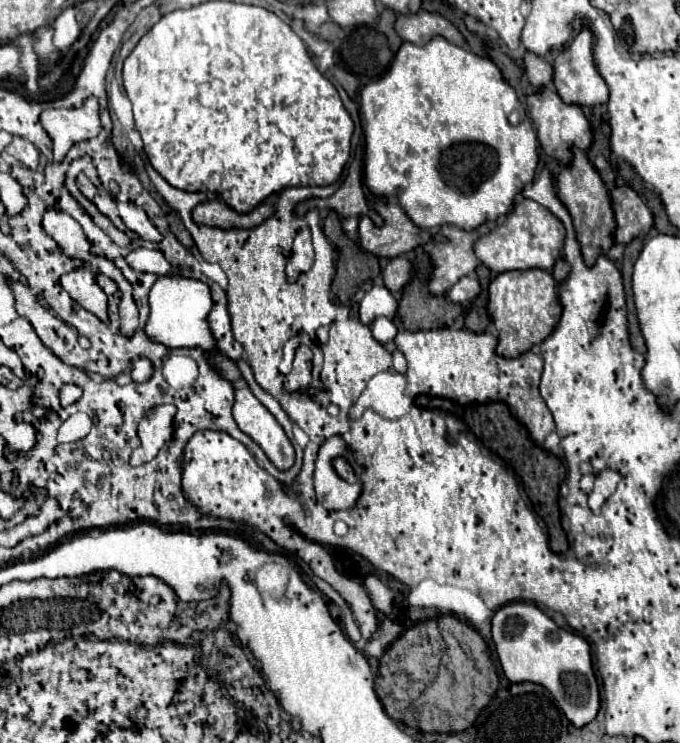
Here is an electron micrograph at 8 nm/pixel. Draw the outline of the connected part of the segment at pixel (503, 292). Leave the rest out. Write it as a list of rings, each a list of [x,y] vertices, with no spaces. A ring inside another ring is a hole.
[[[547,270],[503,272],[489,284],[487,312],[499,332],[495,352],[503,358],[517,358],[539,346],[555,328],[561,316],[561,306],[555,294],[555,280]]]

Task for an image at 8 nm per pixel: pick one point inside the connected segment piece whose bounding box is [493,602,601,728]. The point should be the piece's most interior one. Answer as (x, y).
(532, 648)

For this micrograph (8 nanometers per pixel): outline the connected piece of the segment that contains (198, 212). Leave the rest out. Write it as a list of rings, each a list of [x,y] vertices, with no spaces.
[[[213,200],[213,202],[203,202],[197,204],[193,210],[193,220],[195,224],[205,224],[211,228],[255,228],[261,222],[265,222],[273,214],[273,206],[263,202],[255,210],[247,214],[239,214],[233,208],[229,208],[225,202]]]

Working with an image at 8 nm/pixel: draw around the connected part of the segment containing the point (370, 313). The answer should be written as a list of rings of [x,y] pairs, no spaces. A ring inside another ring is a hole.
[[[373,286],[359,304],[359,318],[363,324],[371,324],[377,316],[393,318],[397,312],[397,300],[385,286]]]

